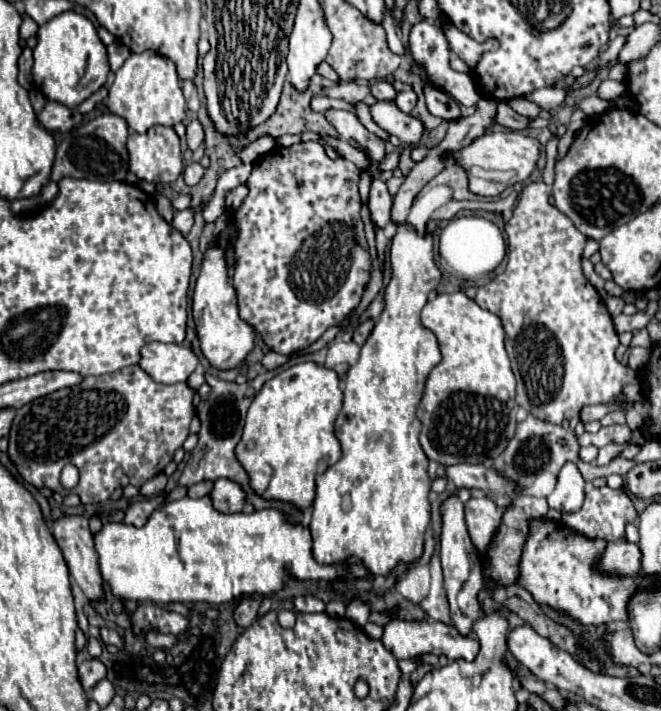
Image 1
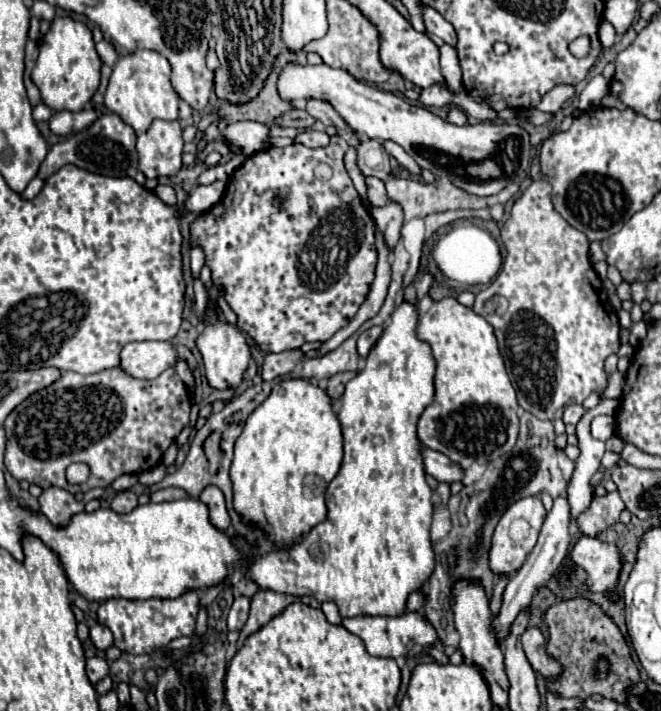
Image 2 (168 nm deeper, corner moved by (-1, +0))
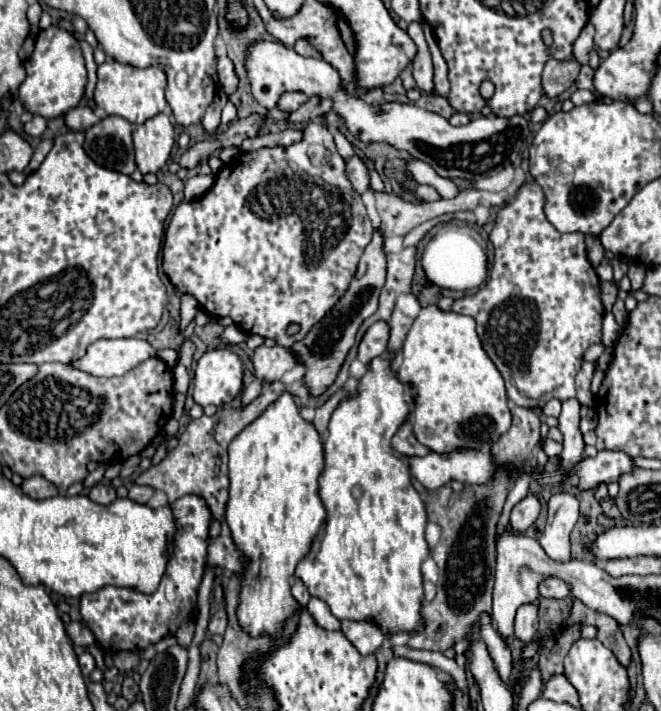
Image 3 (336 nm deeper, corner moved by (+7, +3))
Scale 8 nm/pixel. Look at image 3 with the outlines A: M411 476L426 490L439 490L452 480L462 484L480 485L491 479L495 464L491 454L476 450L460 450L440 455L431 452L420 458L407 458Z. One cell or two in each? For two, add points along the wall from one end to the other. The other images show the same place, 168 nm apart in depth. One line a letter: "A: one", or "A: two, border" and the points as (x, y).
A: one

